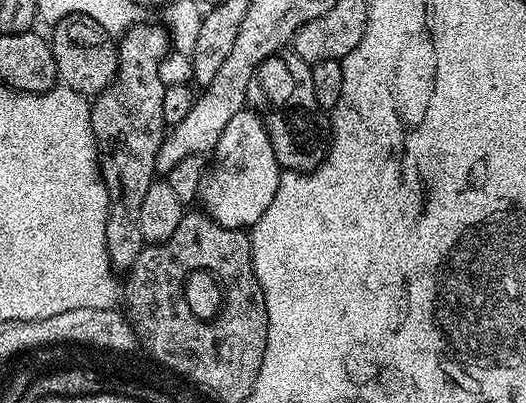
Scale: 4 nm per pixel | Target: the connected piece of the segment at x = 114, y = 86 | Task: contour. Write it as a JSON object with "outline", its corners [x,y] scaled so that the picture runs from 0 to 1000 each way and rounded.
{"outline":[[[260,57],[224,94],[226,164],[211,208],[173,251],[173,313],[192,372],[192,427],[211,486],[200,593],[211,663],[240,672],[260,653],[276,605],[268,583],[268,504],[276,474],[298,444],[298,375],[314,313],[306,273],[319,211],[306,196],[306,156],[327,119],[319,74],[308,60]]]}

